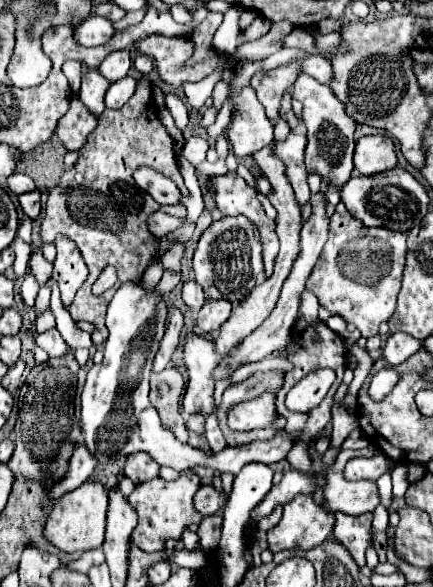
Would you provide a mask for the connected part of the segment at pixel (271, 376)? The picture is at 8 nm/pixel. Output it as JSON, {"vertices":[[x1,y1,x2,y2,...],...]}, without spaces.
{"vertices":[[267,371,267,373,253,373,249,379,245,379,239,385,231,385,225,389,223,393,223,401,221,407,217,411,217,419,219,419,219,427,225,431,225,435,229,435,229,427,227,425,227,411,237,405,237,403,245,403,249,399,259,397,263,391,279,391,279,387,283,385,283,371]]}

